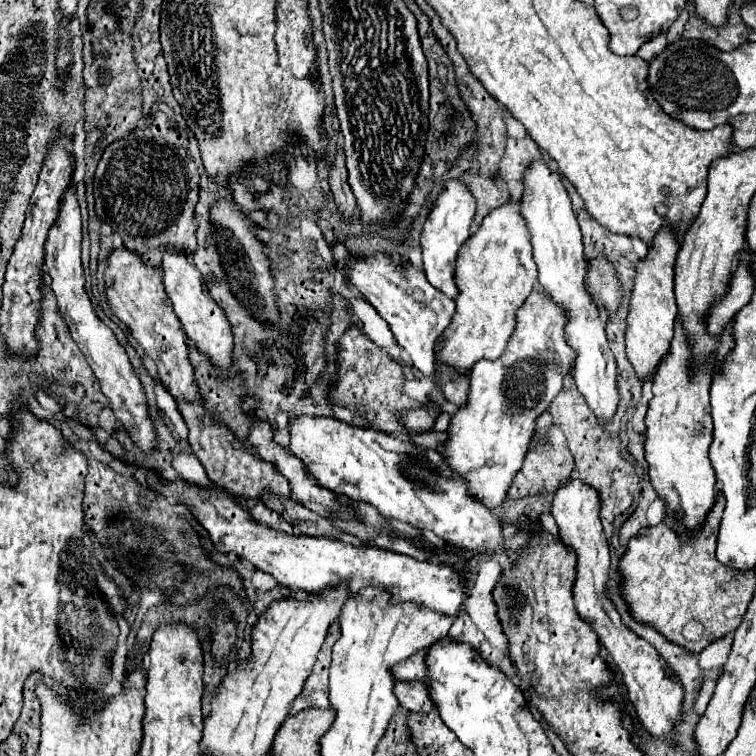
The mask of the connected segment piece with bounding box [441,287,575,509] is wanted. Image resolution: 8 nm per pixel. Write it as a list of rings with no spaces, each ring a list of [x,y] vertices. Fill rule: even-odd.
[[[537,287],[517,313],[517,327],[503,357],[495,361],[481,359],[473,365],[467,403],[449,421],[441,455],[449,469],[467,481],[467,495],[487,505],[487,509],[503,503],[515,473],[523,465],[535,419],[561,391],[563,377],[573,365],[575,353],[563,341],[563,325],[561,307]]]

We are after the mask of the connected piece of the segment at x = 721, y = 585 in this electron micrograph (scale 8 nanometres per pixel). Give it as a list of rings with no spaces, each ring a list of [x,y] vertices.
[[[717,493],[705,525],[693,535],[675,517],[667,515],[659,525],[641,529],[629,541],[619,561],[619,593],[631,617],[643,625],[651,625],[667,641],[689,653],[699,653],[709,643],[733,633],[755,591],[755,573],[731,571],[715,557],[721,513],[723,497]]]

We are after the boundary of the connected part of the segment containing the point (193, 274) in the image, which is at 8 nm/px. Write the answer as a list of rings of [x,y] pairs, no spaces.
[[[167,251],[163,255],[163,285],[165,285],[165,293],[171,299],[175,313],[187,333],[187,337],[193,341],[193,345],[203,351],[215,365],[219,367],[229,367],[233,361],[233,335],[231,335],[231,325],[223,313],[223,309],[213,301],[213,297],[209,295],[209,289],[203,281],[203,275],[199,273],[199,269],[189,261],[189,257],[185,253],[177,253],[177,251]]]

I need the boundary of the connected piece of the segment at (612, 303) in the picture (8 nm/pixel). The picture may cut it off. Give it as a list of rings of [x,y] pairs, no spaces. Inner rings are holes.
[[[605,259],[591,261],[585,281],[593,301],[599,307],[603,307],[603,311],[615,313],[621,299],[621,285],[619,285],[619,279],[615,277],[613,265]]]

